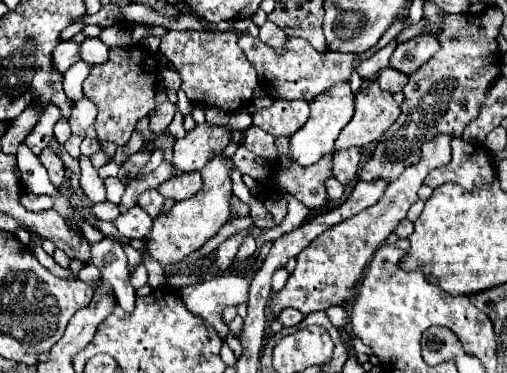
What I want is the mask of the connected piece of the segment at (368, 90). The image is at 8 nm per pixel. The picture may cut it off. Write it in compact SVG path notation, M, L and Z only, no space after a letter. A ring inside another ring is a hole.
M376 81L366 83L354 99L354 117L336 139L336 149L362 147L376 141L398 119L400 107Z

